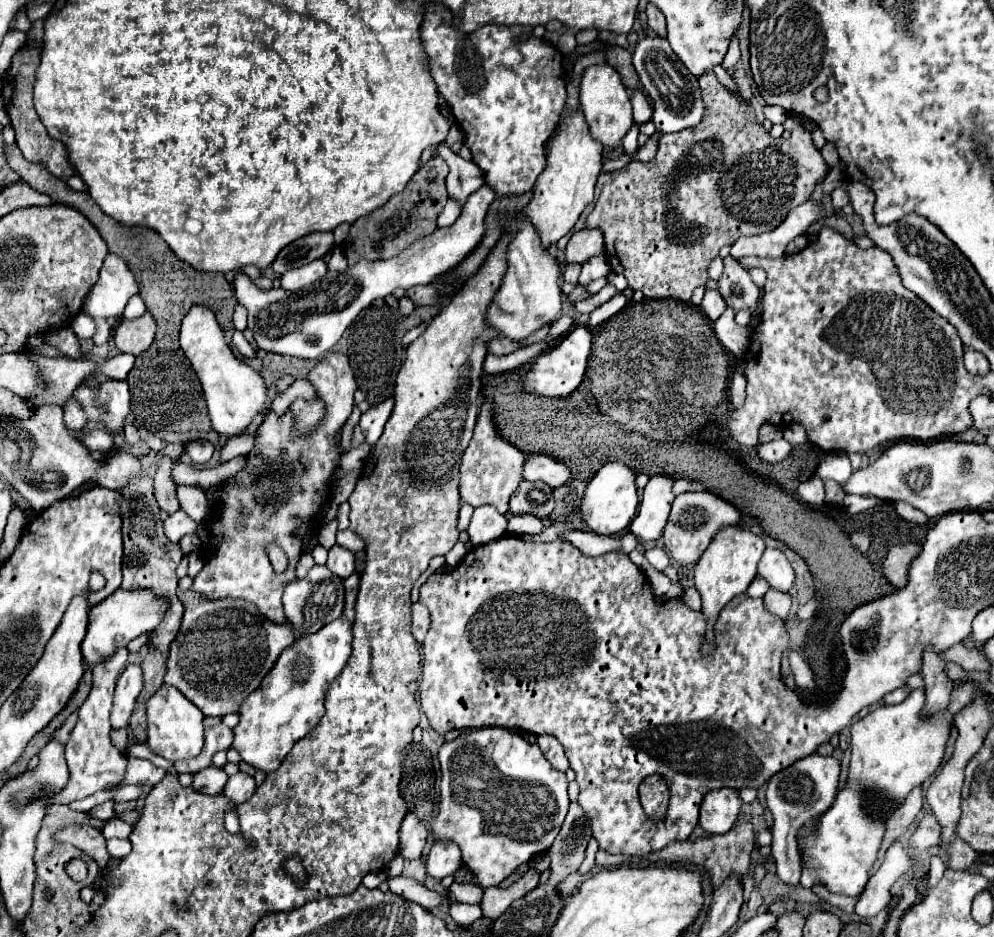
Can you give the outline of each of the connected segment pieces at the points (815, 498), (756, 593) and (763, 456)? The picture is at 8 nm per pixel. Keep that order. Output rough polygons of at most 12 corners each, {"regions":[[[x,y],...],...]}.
{"regions":[[[810,478],[798,486],[798,496],[810,506],[824,504],[824,484]],[[756,576],[748,586],[746,594],[752,598],[762,598],[768,584],[762,576]],[[784,438],[758,442],[760,460],[776,464],[790,454]]]}

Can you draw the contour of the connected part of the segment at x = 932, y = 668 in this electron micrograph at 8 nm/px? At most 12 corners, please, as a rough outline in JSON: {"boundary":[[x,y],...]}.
{"boundary":[[924,652],[926,712],[948,706],[954,682],[944,674],[946,662]]}

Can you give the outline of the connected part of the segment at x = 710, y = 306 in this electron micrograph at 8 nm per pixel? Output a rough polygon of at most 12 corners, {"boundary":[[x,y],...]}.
{"boundary":[[706,290],[702,310],[716,320],[726,310],[718,290]]}

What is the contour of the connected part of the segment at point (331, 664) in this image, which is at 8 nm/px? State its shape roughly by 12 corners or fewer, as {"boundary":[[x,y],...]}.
{"boundary":[[352,622],[298,636],[240,706],[234,748],[264,774],[324,716]]}

